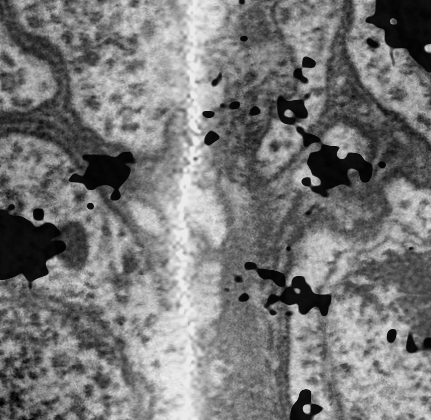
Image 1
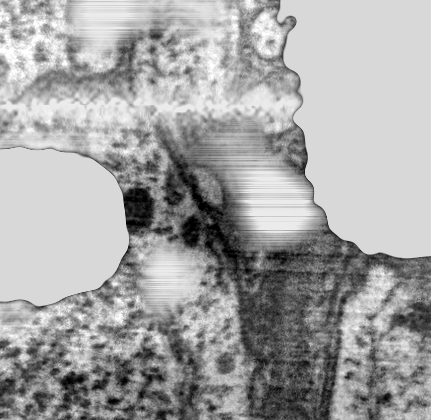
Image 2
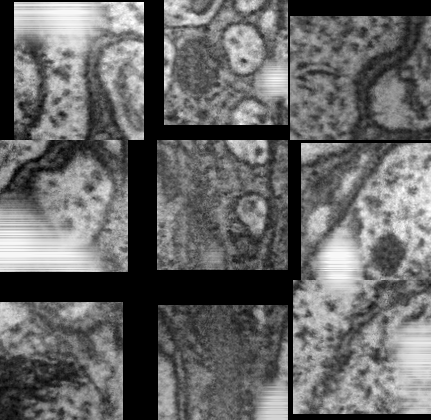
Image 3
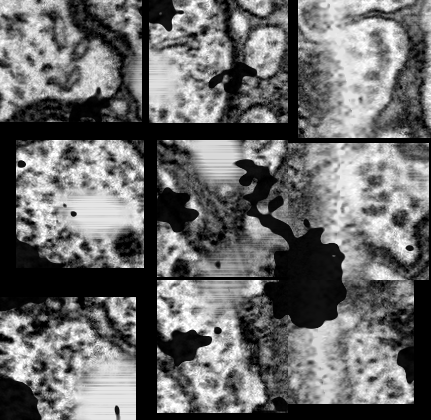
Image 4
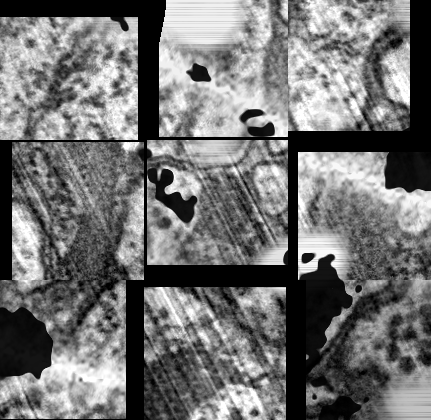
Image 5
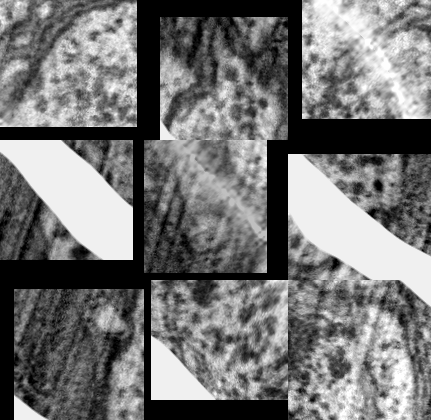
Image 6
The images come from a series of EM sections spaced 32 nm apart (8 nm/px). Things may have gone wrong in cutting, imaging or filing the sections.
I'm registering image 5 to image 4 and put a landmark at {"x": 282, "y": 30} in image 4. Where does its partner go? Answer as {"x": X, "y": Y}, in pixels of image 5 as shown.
{"x": 256, "y": 168}

